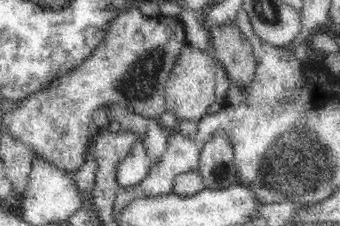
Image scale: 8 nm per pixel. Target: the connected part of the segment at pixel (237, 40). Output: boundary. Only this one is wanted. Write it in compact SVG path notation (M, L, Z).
M226 21L223 25L216 25L209 29L209 33L216 53L216 60L220 62L231 85L248 87L248 83L255 76L256 59L251 43L242 35L241 29L234 21Z

